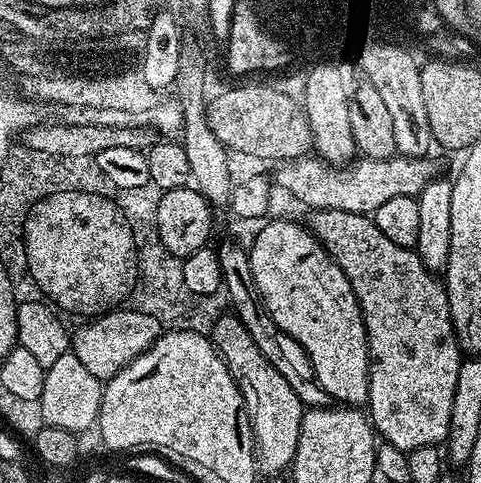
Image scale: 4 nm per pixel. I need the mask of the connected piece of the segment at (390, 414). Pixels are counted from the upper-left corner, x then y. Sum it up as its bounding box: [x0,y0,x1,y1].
[311,209,463,451]

